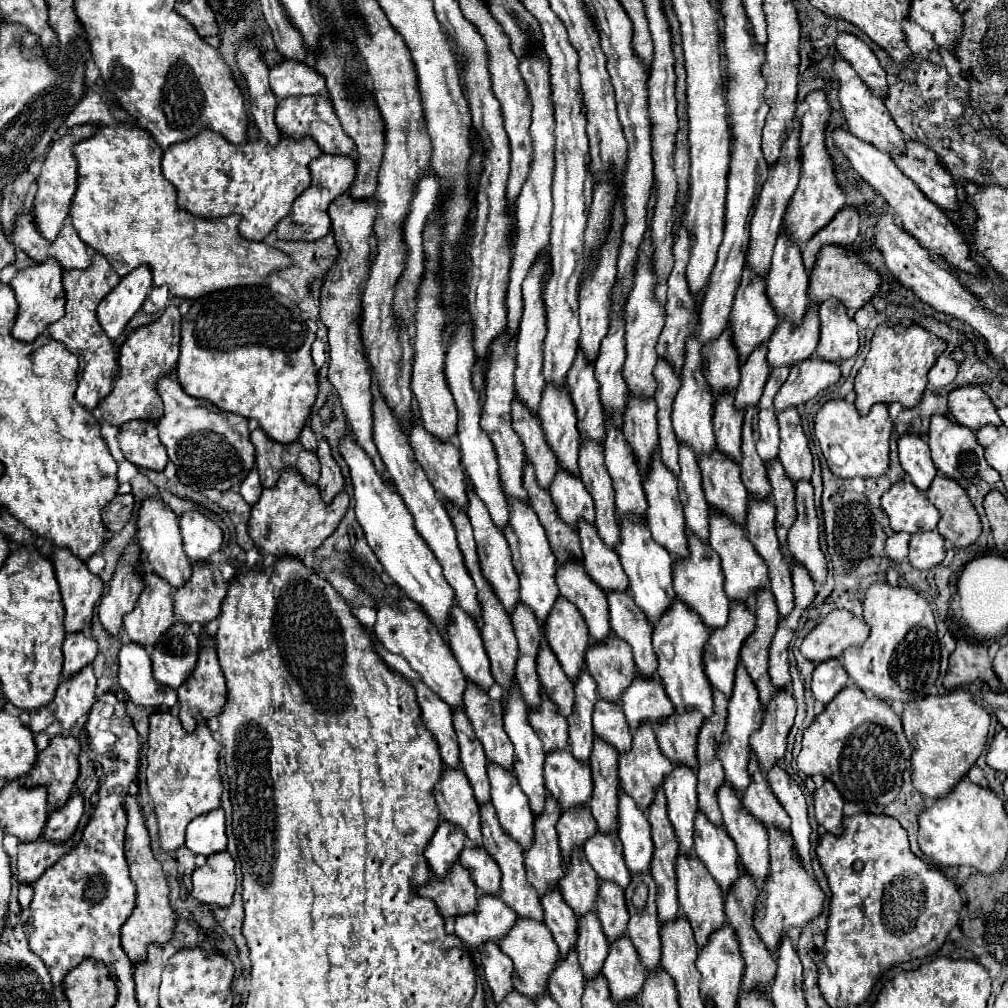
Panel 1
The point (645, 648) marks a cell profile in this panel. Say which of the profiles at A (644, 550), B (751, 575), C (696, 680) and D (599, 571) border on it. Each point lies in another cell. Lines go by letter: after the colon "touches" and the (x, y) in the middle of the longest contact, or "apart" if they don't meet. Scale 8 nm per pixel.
A: touches (640, 609)
B: apart
C: touches (654, 652)
D: touches (617, 591)

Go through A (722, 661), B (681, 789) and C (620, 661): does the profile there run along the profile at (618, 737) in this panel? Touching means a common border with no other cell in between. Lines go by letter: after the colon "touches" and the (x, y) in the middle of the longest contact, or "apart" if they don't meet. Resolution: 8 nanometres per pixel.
A: apart
B: apart
C: touches (609, 701)

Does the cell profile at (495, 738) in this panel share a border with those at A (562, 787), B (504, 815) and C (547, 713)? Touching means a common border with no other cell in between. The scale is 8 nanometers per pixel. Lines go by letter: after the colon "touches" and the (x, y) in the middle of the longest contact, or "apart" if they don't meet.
A: apart
B: touches (501, 766)
C: apart

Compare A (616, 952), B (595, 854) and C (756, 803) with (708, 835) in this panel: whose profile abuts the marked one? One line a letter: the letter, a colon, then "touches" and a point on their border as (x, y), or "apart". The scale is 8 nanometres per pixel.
A: apart
B: apart
C: apart

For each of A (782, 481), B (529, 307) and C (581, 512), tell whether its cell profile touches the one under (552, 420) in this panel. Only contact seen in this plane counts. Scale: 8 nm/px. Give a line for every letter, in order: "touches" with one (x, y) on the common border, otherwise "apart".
A: apart
B: touches (540, 399)
C: touches (568, 471)

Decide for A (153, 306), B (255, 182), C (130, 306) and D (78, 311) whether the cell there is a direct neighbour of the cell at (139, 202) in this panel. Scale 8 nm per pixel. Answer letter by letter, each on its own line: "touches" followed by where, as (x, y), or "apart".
A: touches (164, 285)
B: touches (202, 215)
C: touches (139, 266)
D: touches (109, 264)

